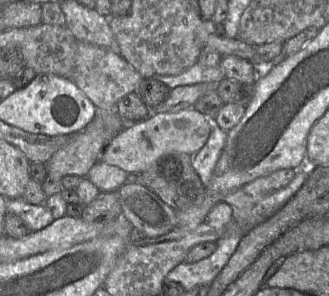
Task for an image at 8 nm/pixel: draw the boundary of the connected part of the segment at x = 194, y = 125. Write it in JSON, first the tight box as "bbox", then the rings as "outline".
{"bbox":[100,107,212,174],"outline":[[[194,107],[169,113],[152,113],[139,122],[126,125],[105,147],[100,161],[117,166],[128,174],[140,174],[168,153],[194,155],[205,145],[211,131],[212,120]]]}

